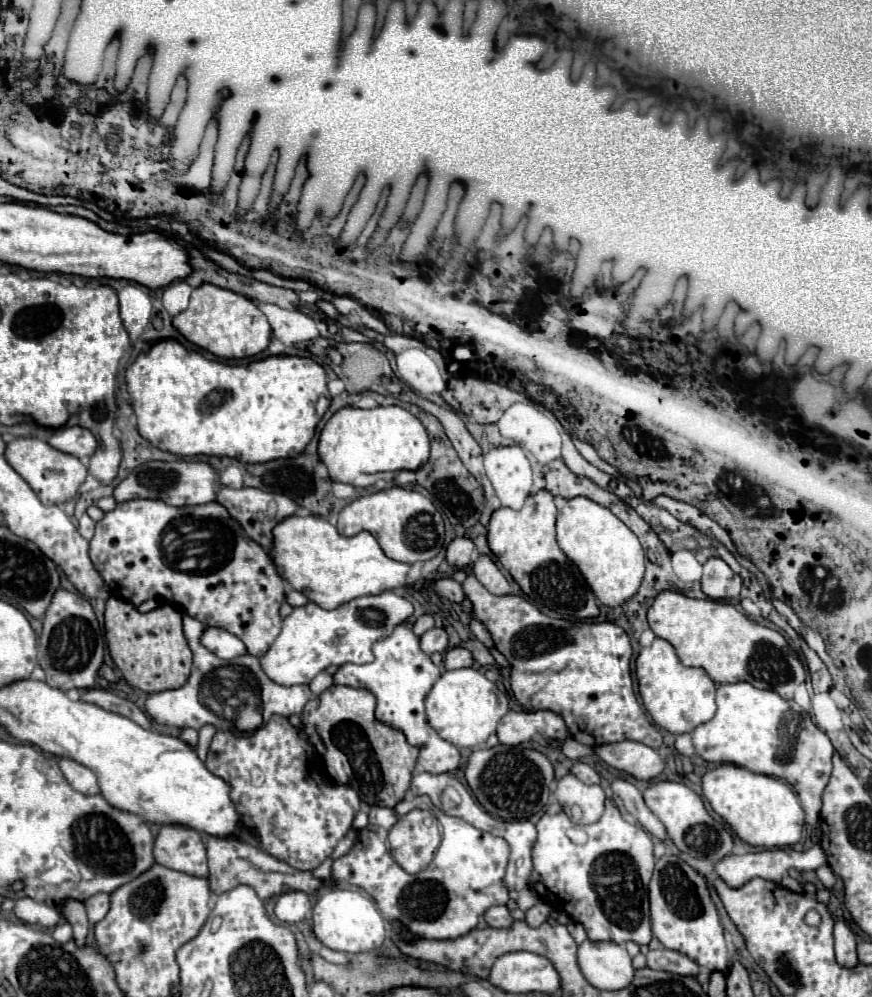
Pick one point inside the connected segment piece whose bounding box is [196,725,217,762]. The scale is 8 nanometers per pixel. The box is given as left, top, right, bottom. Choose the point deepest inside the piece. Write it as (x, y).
(205, 734)

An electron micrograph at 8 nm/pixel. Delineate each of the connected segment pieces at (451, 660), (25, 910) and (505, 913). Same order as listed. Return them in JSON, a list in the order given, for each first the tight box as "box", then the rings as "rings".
[{"box":[443,647,473,669],"rings":[[[455,647],[455,649],[449,649],[445,655],[443,655],[443,661],[445,661],[445,667],[447,669],[461,669],[461,667],[471,667],[473,665],[473,657],[467,649],[463,647]]]},{"box":[13,897,61,927],"rings":[[[29,897],[17,899],[13,913],[19,921],[29,923],[29,925],[39,925],[39,927],[55,927],[61,921],[61,915],[57,909],[47,907],[43,903],[37,903]]]},{"box":[485,905,513,929],"rings":[[[505,905],[487,909],[487,913],[485,913],[485,921],[487,921],[487,925],[491,925],[491,927],[503,927],[503,929],[507,929],[507,927],[513,925],[511,911],[509,911]]]}]

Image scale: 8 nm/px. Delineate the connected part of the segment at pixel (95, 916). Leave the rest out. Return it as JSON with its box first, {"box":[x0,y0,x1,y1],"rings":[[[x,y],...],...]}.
{"box":[85,893,111,923],"rings":[[[97,893],[93,897],[89,897],[85,901],[85,909],[87,909],[87,917],[89,917],[89,923],[99,923],[107,911],[111,907],[111,895],[109,893]]]}

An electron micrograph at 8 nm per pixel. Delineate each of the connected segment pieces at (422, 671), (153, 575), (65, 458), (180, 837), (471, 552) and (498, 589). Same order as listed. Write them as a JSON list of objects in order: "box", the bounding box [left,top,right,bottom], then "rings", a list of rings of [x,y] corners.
[{"box":[333,625,461,775],"rings":[[[397,625],[389,637],[373,645],[373,655],[375,661],[367,665],[353,665],[353,663],[341,665],[333,675],[335,683],[369,689],[377,697],[377,709],[375,709],[377,719],[405,733],[407,741],[419,749],[417,763],[427,773],[439,775],[455,771],[461,761],[459,749],[453,743],[439,737],[437,731],[429,725],[425,715],[425,697],[431,691],[433,683],[441,677],[441,669],[433,665],[427,653],[421,651],[419,637],[407,625]]]},{"box":[89,499,285,657],"rings":[[[133,499],[119,503],[97,521],[89,553],[111,595],[123,597],[135,607],[147,599],[163,599],[179,605],[207,627],[219,627],[237,635],[253,657],[263,657],[281,633],[279,607],[285,601],[285,583],[271,555],[245,535],[245,529],[219,503],[177,509],[159,499]]]},{"box":[5,437,87,505],"rings":[[[17,437],[5,447],[7,463],[31,485],[45,505],[59,505],[73,499],[87,477],[87,467],[73,455],[61,453],[37,437]]]},{"box":[155,825,209,877],"rings":[[[163,825],[155,839],[155,861],[189,873],[193,877],[209,877],[205,845],[199,833],[181,825]]]},{"box":[447,537,475,569],"rings":[[[455,537],[449,545],[447,545],[447,563],[453,569],[465,569],[475,557],[475,545],[471,539],[467,537]]]},{"box":[473,555,511,595],"rings":[[[477,555],[477,559],[473,561],[473,575],[489,593],[495,593],[495,595],[511,593],[511,587],[505,575],[499,571],[499,567],[493,563],[489,555]]]}]

